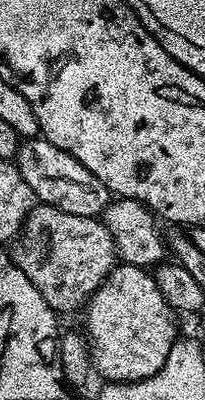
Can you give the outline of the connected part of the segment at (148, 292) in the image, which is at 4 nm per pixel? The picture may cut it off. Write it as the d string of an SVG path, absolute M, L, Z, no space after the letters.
M122 263L121 265L115 266L108 278L98 286L96 293L91 295L90 302L87 303L84 308L84 314L86 314L86 327L84 326L84 334L90 349L90 362L93 370L97 372L97 374L99 371L99 373L104 377L103 380L112 383L135 383L141 379L152 377L162 368L164 361L168 361L168 353L172 353L172 345L178 340L178 338L180 338L178 323L174 320L174 318L176 318L175 312L168 305L168 301L164 297L164 293L160 293L158 283L154 279L153 274L151 274L147 268L137 267L131 263Z

